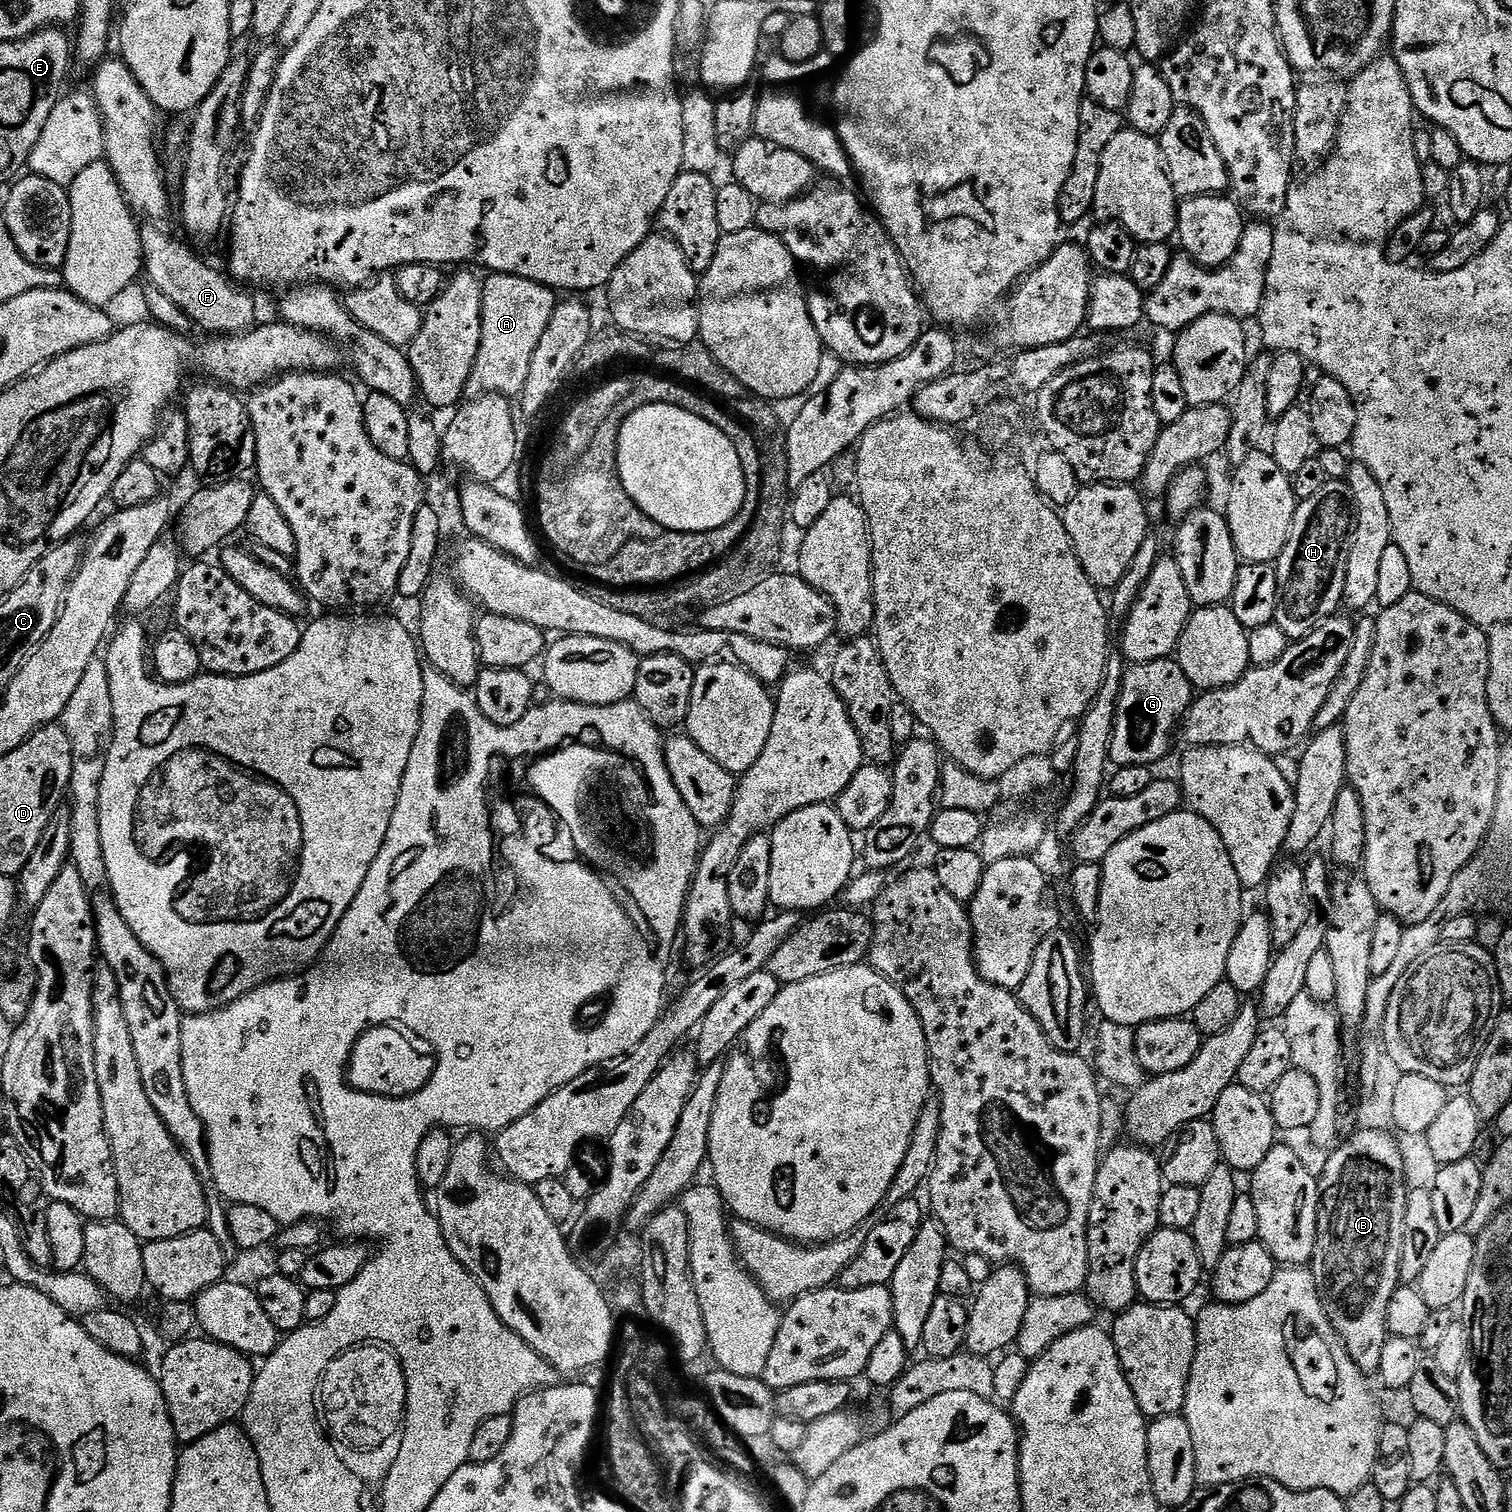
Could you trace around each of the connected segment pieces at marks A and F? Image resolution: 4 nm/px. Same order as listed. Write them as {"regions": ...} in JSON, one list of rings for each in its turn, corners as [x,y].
{"regions":[[[[505,272],[489,275],[483,281],[482,338],[478,346],[478,358],[472,367],[466,389],[469,397],[484,396],[488,392],[516,398],[527,385],[531,358],[538,350],[538,342],[550,322],[558,303],[558,296],[551,288],[521,276]]],[[[146,226],[140,228],[141,254],[143,256],[143,275],[148,275],[147,283],[165,295],[170,302],[189,316],[195,327],[204,334],[212,336],[238,336],[242,332],[247,332],[257,327],[256,304],[252,301],[252,296],[248,292],[243,292],[239,283],[233,282],[227,275],[223,276],[216,268],[211,268],[208,264],[196,260],[196,256],[191,252],[193,249],[187,243],[179,244],[172,236],[167,236],[164,232],[159,232],[159,227]]]]}

